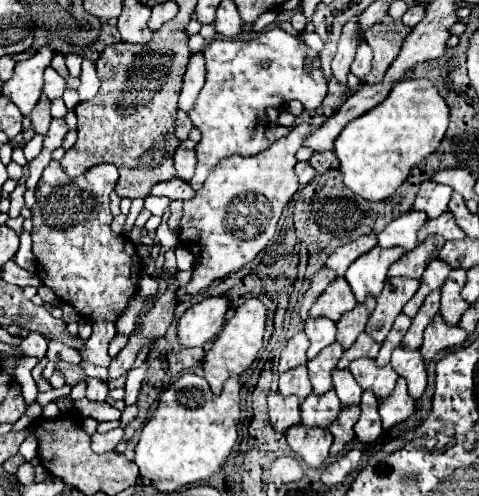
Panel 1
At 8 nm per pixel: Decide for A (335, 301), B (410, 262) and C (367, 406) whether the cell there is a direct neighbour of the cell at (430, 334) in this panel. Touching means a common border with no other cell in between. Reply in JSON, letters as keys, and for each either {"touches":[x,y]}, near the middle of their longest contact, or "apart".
{"A":"apart","B":"apart","C":"apart"}

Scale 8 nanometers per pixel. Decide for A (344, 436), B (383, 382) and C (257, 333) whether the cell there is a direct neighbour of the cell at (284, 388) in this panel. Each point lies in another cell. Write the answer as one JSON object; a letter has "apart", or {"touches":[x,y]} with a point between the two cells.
{"A":"apart","B":"apart","C":"apart"}

